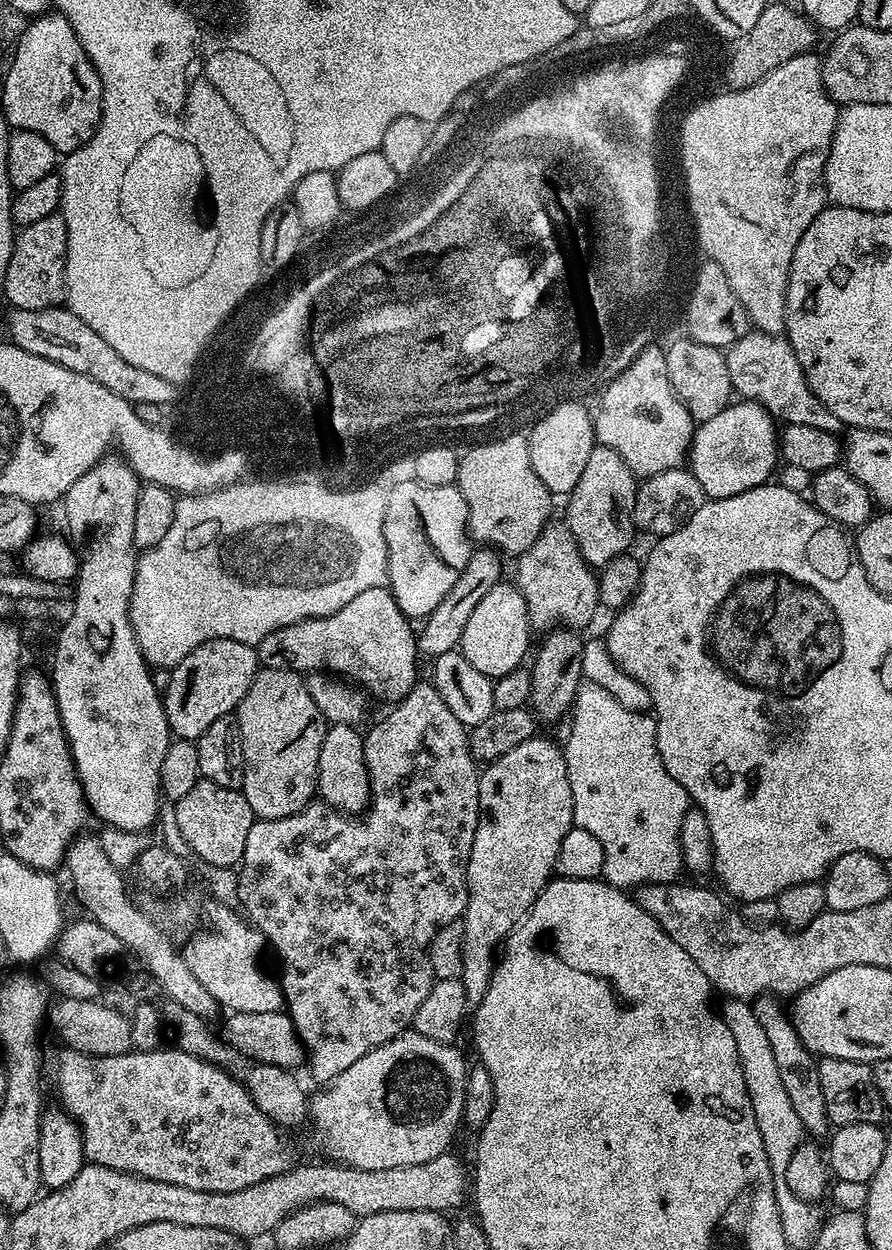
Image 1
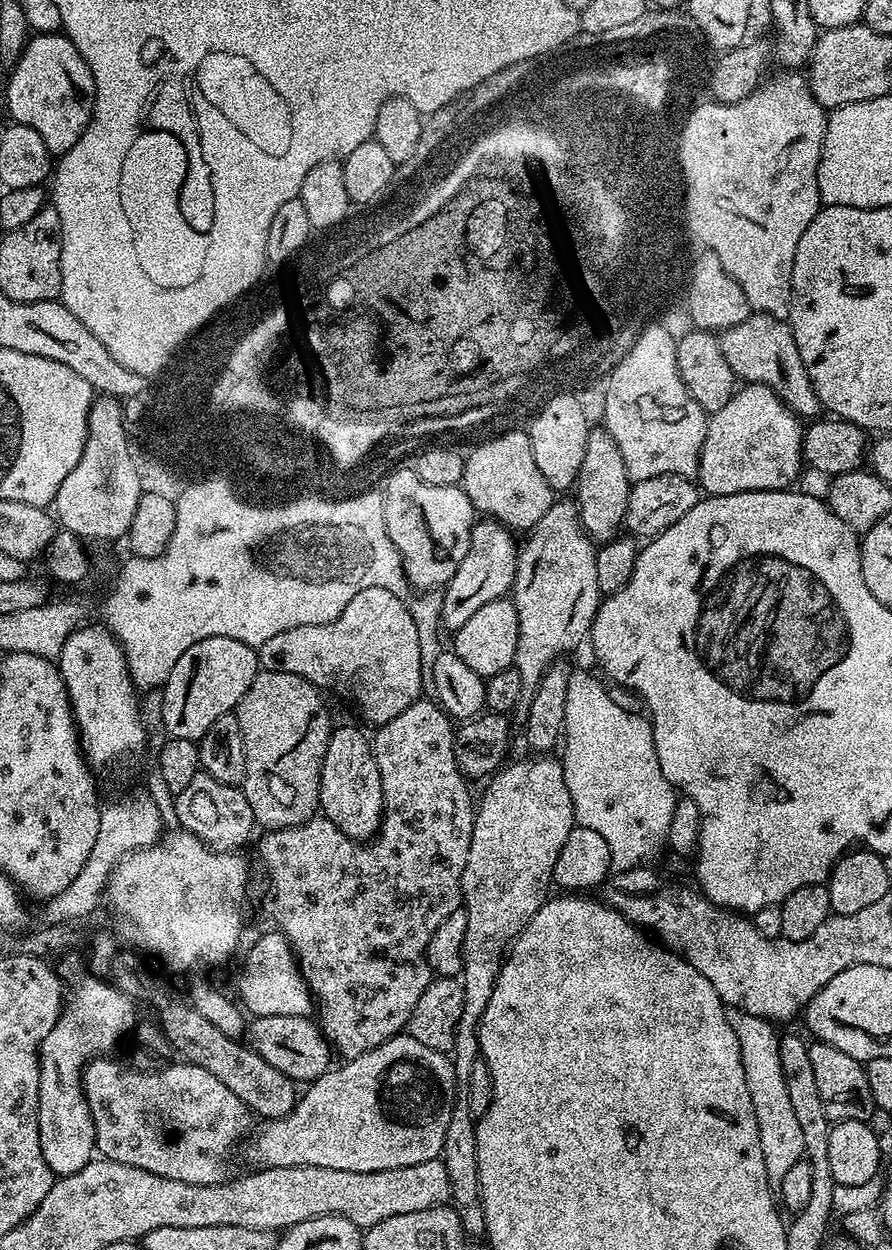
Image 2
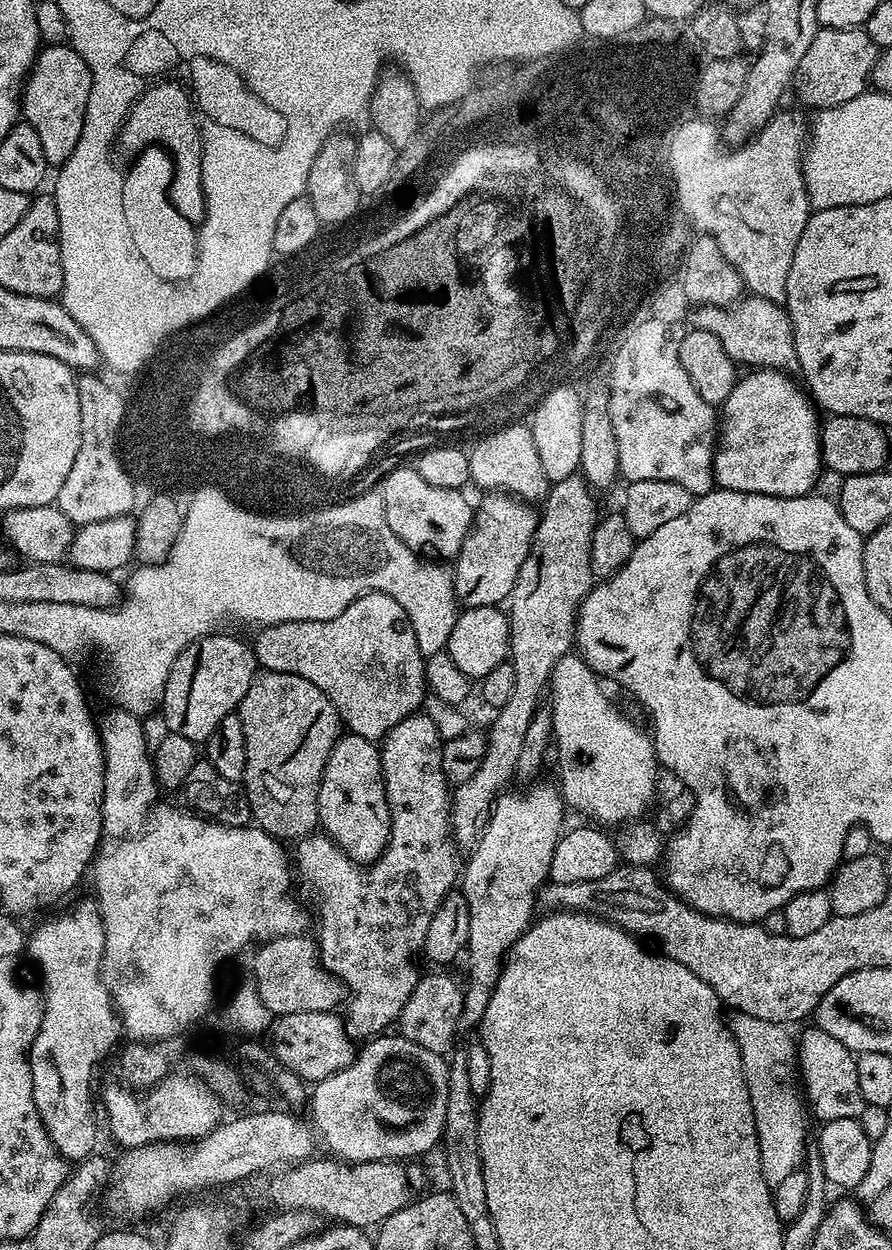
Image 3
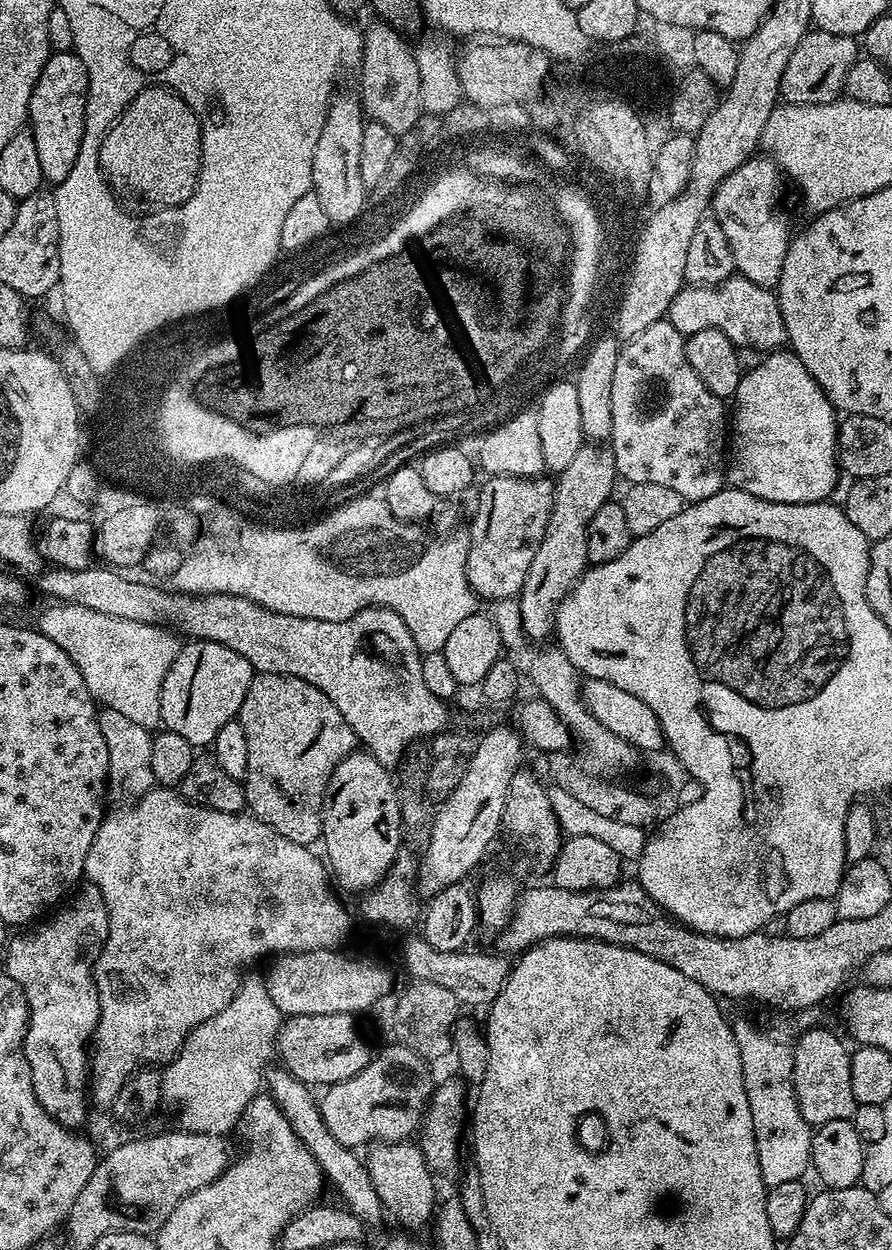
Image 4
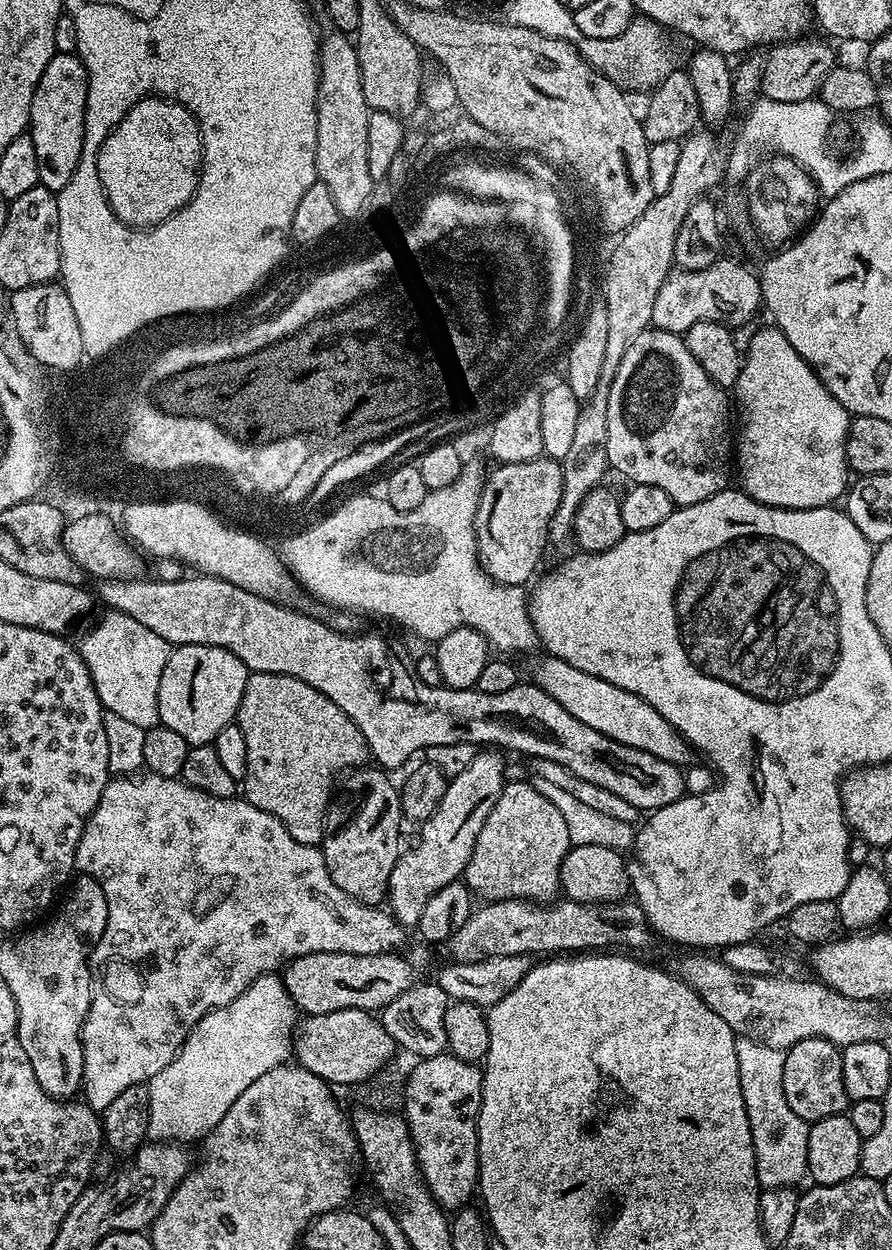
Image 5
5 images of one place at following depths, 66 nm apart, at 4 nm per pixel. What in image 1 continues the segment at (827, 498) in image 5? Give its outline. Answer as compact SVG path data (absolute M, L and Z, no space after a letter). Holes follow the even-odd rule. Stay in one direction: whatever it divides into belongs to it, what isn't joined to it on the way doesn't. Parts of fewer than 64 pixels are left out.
M753 400L733 402L693 431L686 464L709 500L730 498L769 483L778 465L777 421Z

